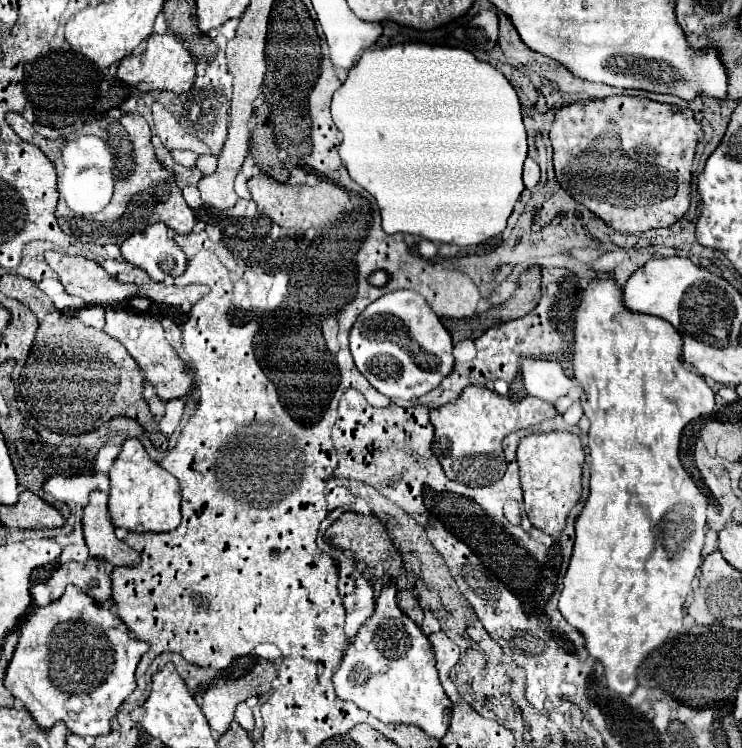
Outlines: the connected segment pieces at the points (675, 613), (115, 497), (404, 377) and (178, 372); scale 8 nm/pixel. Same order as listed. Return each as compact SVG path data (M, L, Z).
M600 274L594 280L590 280L588 288L582 290L580 306L574 314L574 328L572 328L572 342L574 342L574 378L578 378L578 384L582 386L582 408L584 414L590 418L590 432L588 432L588 444L590 444L590 456L592 456L592 478L590 478L590 496L588 504L582 510L582 514L576 520L576 544L572 552L572 560L564 578L564 590L558 600L558 610L562 616L584 634L586 638L586 650L592 658L602 662L604 676L608 682L608 688L614 690L620 696L628 696L634 692L636 684L636 670L642 664L642 660L660 644L664 644L668 638L676 636L682 628L684 618L684 602L692 594L692 582L696 578L696 572L700 568L702 556L702 544L706 534L706 506L708 498L700 492L700 488L694 484L694 480L686 474L686 470L680 464L678 446L680 446L680 434L688 422L694 418L700 418L702 414L710 414L710 410L716 408L714 404L714 390L706 384L706 380L694 370L688 370L682 364L682 336L674 332L674 326L666 324L666 320L658 316L642 316L636 312L626 312L626 306L622 304L622 286L610 276Z
M128 438L122 444L118 458L110 468L110 498L108 510L112 524L134 532L170 532L180 524L180 486L178 480L150 460L138 438Z
M396 290L374 300L354 322L350 352L362 376L392 400L416 400L436 388L454 366L452 338L424 296Z
M114 306L106 310L106 326L104 332L112 338L120 340L130 356L138 362L138 366L144 370L146 378L154 384L156 394L160 400L168 402L174 398L184 398L190 394L194 376L190 374L186 362L178 356L178 352L172 348L172 344L166 340L166 332L158 318L154 316L140 316L136 312L128 312L128 306Z

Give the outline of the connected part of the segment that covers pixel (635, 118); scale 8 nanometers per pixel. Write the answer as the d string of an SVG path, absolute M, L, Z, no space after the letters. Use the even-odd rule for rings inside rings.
M608 96L568 104L556 112L550 130L556 178L562 180L560 186L574 200L584 204L620 234L642 234L654 228L668 228L690 208L692 162L700 142L698 130L702 130L702 126L696 122L690 108L660 104L644 96Z

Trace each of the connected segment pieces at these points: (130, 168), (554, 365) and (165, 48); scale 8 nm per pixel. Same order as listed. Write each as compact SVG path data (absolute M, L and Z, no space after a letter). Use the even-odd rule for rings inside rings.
M122 112L120 118L102 116L94 120L90 126L86 124L78 132L72 132L68 136L60 136L56 140L40 136L32 124L28 124L20 114L6 114L6 122L12 126L12 130L26 142L38 146L56 166L58 172L58 208L56 218L60 228L80 242L92 242L92 244L122 244L130 234L142 232L154 222L164 222L168 228L172 228L178 234L190 234L196 216L192 208L182 198L182 192L176 184L176 176L164 168L154 154L154 148L150 144L150 128L142 114L138 112ZM70 144L76 144L74 150L70 150Z
M522 360L524 388L530 396L536 396L546 402L556 402L560 396L566 396L574 386L558 362L550 360Z
M152 34L146 40L144 52L122 60L116 76L138 90L170 90L174 94L188 92L196 80L196 64L190 50L172 34Z

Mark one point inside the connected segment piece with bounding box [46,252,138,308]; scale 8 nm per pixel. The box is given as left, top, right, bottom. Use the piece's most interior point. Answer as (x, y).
(81, 277)

